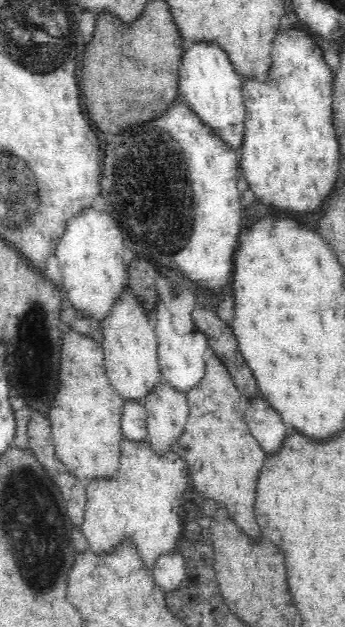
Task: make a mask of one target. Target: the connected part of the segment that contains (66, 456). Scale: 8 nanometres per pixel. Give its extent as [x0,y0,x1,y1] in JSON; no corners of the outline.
[47,331,122,484]

